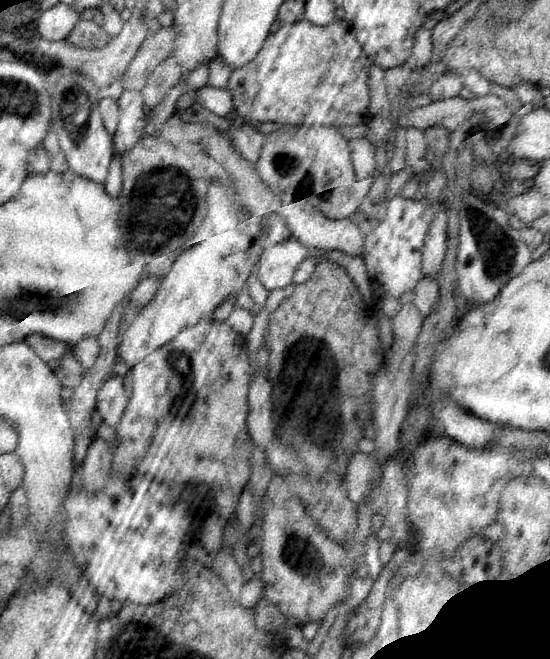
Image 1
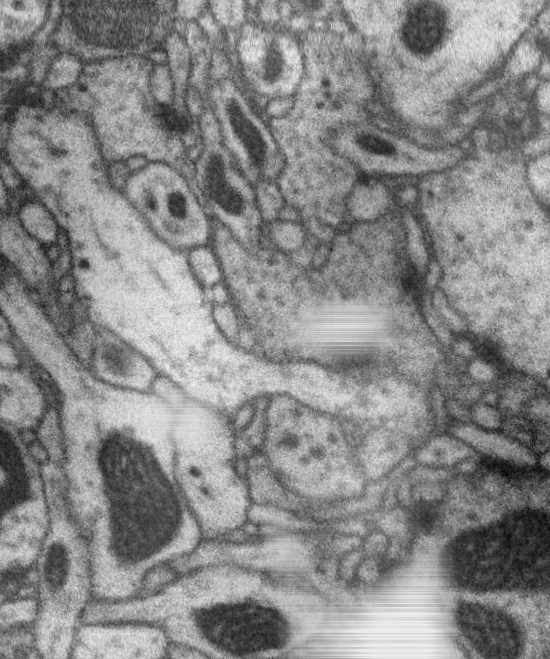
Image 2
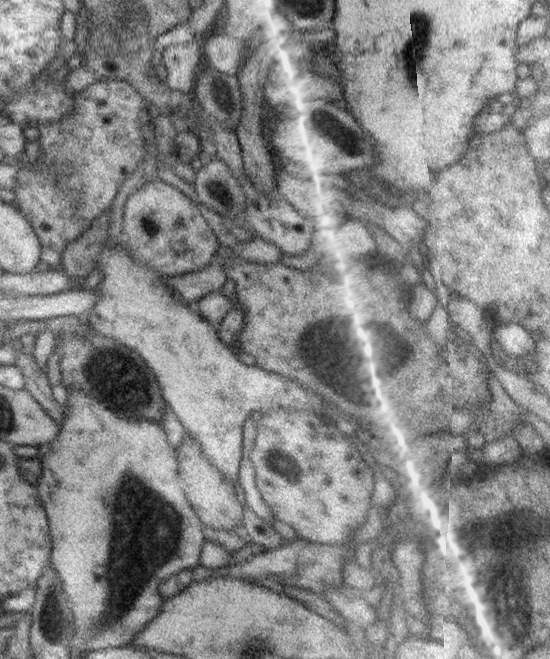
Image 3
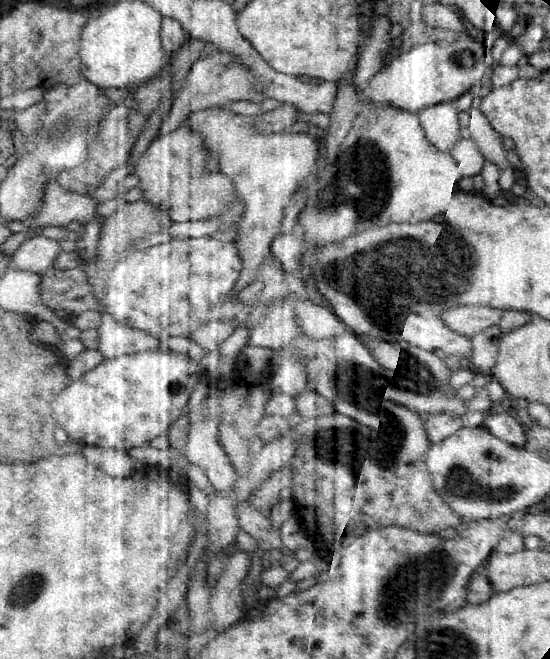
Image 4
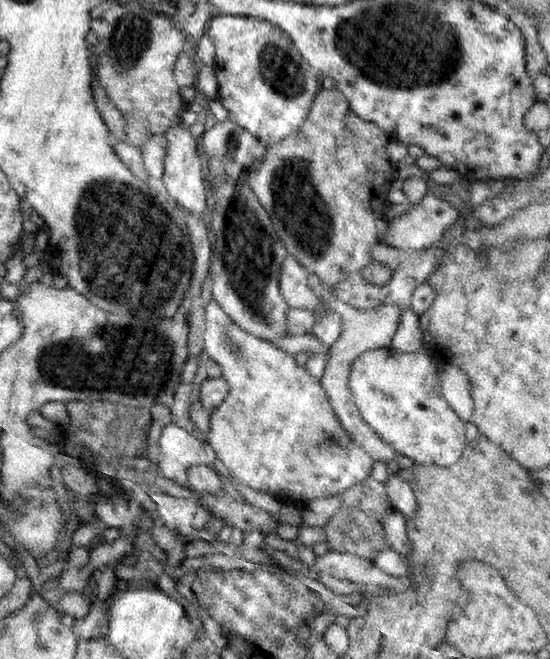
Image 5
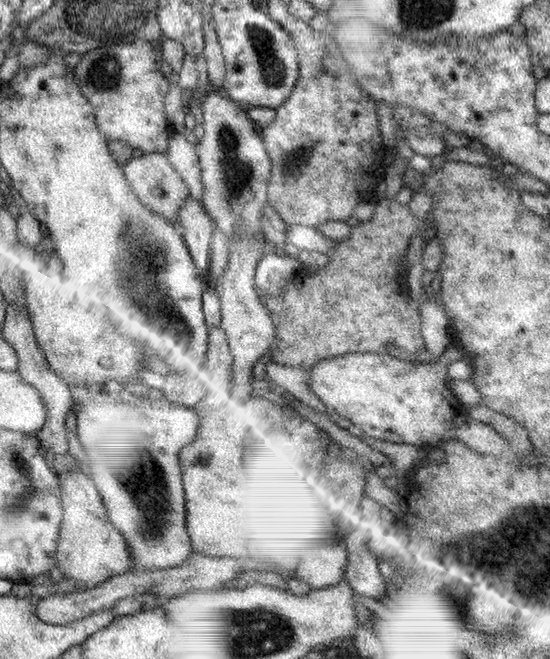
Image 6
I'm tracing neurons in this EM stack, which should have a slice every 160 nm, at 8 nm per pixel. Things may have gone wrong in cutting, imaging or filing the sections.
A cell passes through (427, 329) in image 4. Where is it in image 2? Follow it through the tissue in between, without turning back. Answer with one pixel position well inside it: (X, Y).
(204, 264)

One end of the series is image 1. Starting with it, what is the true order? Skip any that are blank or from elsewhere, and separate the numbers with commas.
1, 3, 2, 6, 4, 5

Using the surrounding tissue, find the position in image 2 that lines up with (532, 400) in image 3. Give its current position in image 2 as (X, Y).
(535, 419)

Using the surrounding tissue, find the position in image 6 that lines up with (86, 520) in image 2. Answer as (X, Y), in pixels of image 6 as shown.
(94, 525)

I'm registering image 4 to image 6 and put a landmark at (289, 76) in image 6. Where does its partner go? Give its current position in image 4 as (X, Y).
(458, 488)

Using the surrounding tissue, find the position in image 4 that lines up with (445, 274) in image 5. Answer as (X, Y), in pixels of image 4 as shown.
(196, 518)

